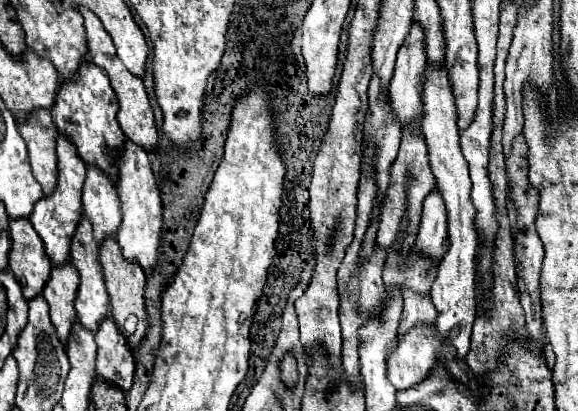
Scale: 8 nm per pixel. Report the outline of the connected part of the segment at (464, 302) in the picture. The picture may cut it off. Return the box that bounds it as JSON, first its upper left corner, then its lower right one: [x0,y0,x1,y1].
[422,67,478,359]

